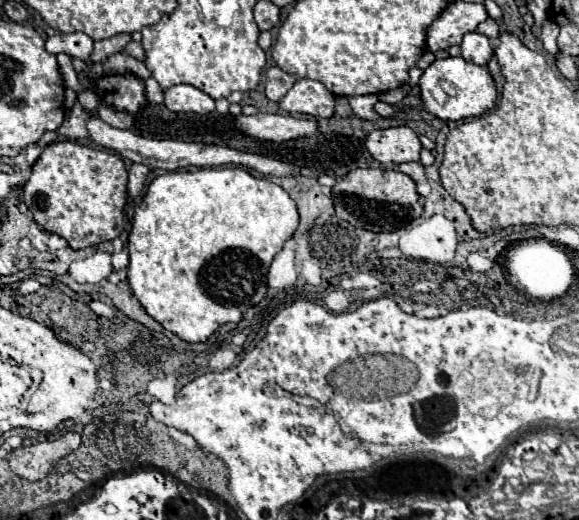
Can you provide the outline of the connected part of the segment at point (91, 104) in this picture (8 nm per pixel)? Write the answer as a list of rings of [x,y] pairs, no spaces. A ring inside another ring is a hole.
[[[83,90],[81,94],[79,94],[79,98],[77,98],[79,102],[81,102],[81,106],[85,108],[85,110],[95,110],[97,106],[99,106],[99,98],[97,98],[97,94],[93,92],[93,90]]]

